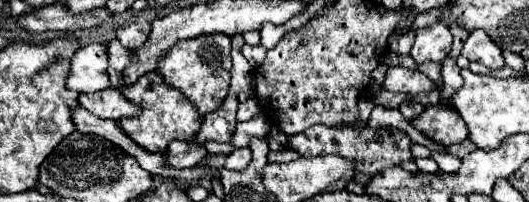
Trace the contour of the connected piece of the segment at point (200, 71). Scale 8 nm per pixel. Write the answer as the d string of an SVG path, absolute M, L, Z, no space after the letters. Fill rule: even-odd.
M205 34L195 40L177 42L171 50L167 50L163 62L159 62L157 72L163 74L165 82L177 90L181 90L199 110L201 116L217 110L227 96L229 88L229 70L231 70L231 38L227 34Z

